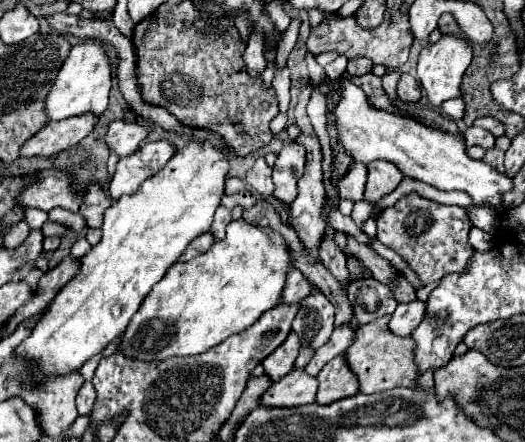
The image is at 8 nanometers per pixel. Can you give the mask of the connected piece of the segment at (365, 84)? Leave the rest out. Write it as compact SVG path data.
M367 73L367 75L363 75L363 77L351 77L351 81L365 91L365 95L367 95L371 107L393 113L393 105L391 105L391 101L389 101L389 97L385 97L385 91L383 91L383 87L381 87L381 77L377 77L377 75L373 75L373 73Z

